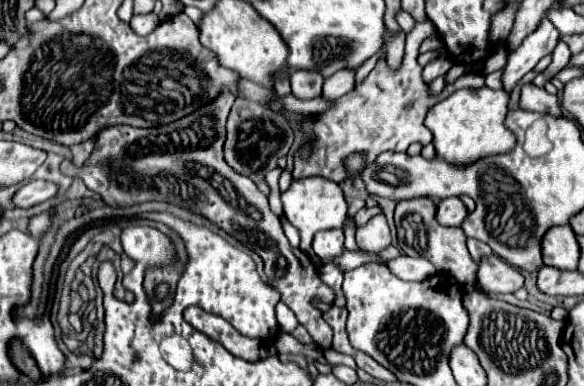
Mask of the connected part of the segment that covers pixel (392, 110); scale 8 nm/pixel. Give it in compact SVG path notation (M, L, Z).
M431 21L417 23L415 29L407 35L407 47L405 47L405 57L403 65L397 71L391 71L385 63L385 59L377 61L375 69L367 75L363 83L359 83L353 91L343 95L341 99L335 101L335 105L317 115L309 117L305 123L305 141L313 141L315 149L309 159L303 159L299 151L295 153L295 169L293 169L293 179L303 179L303 177L325 177L329 181L345 181L349 175L345 173L343 159L355 151L365 151L367 153L367 163L371 163L379 153L383 151L407 151L411 143L431 143L433 133L425 127L425 117L433 105L439 101L447 99L451 93L463 87L479 89L485 87L485 77L477 73L467 73L457 83L447 85L439 95L429 95L427 85L421 79L421 67L417 63L419 55L419 43L435 33L435 27Z

